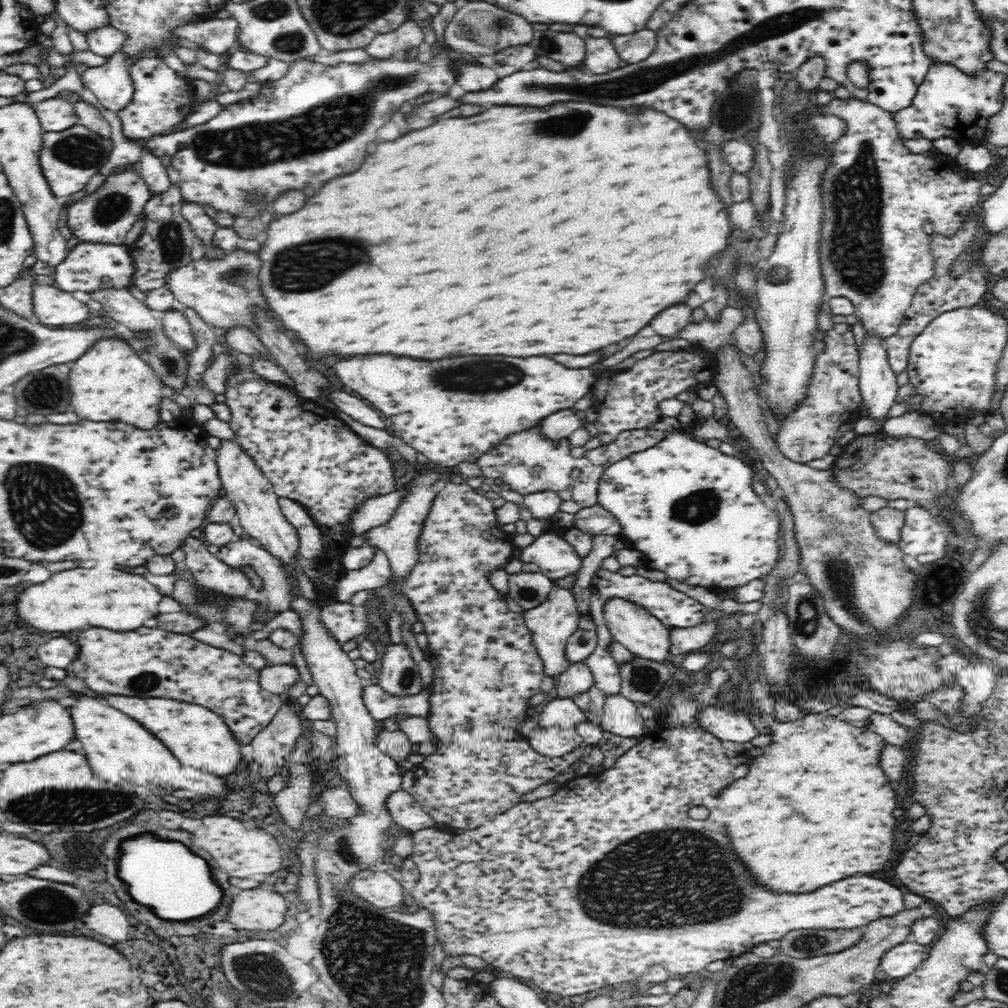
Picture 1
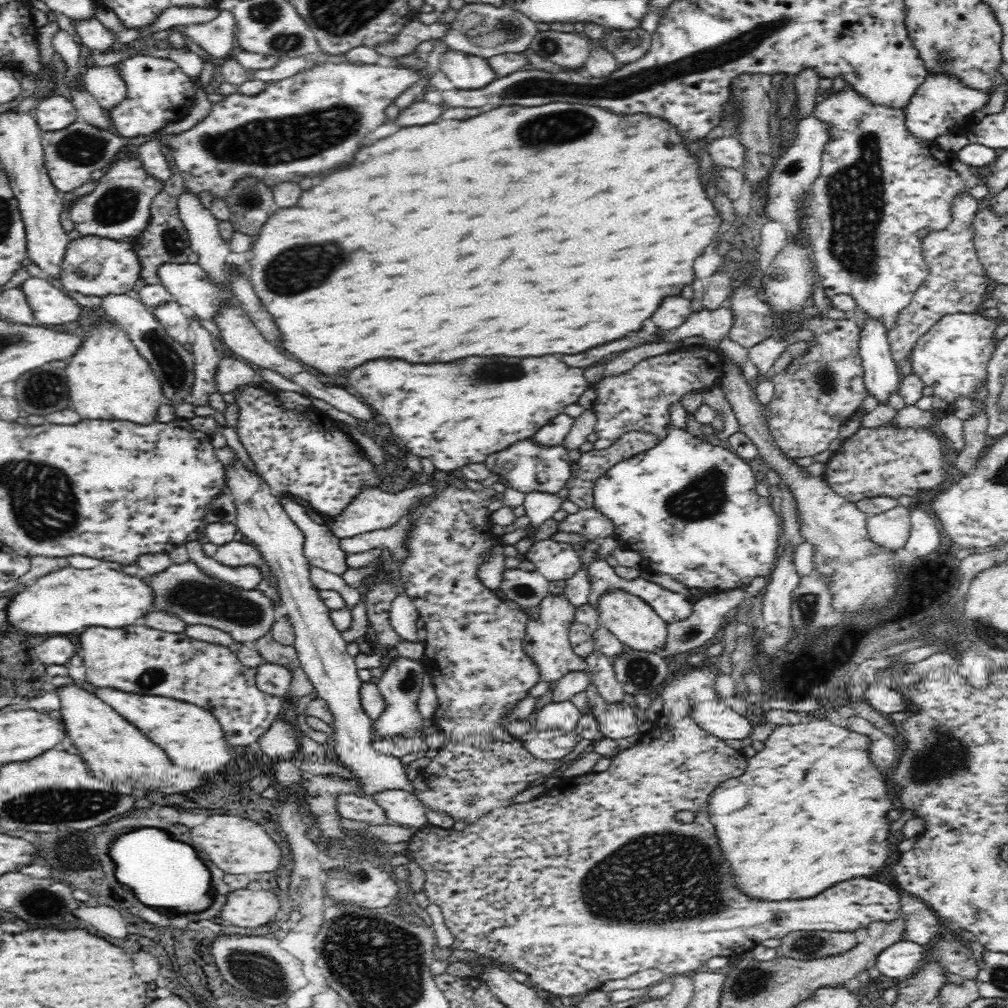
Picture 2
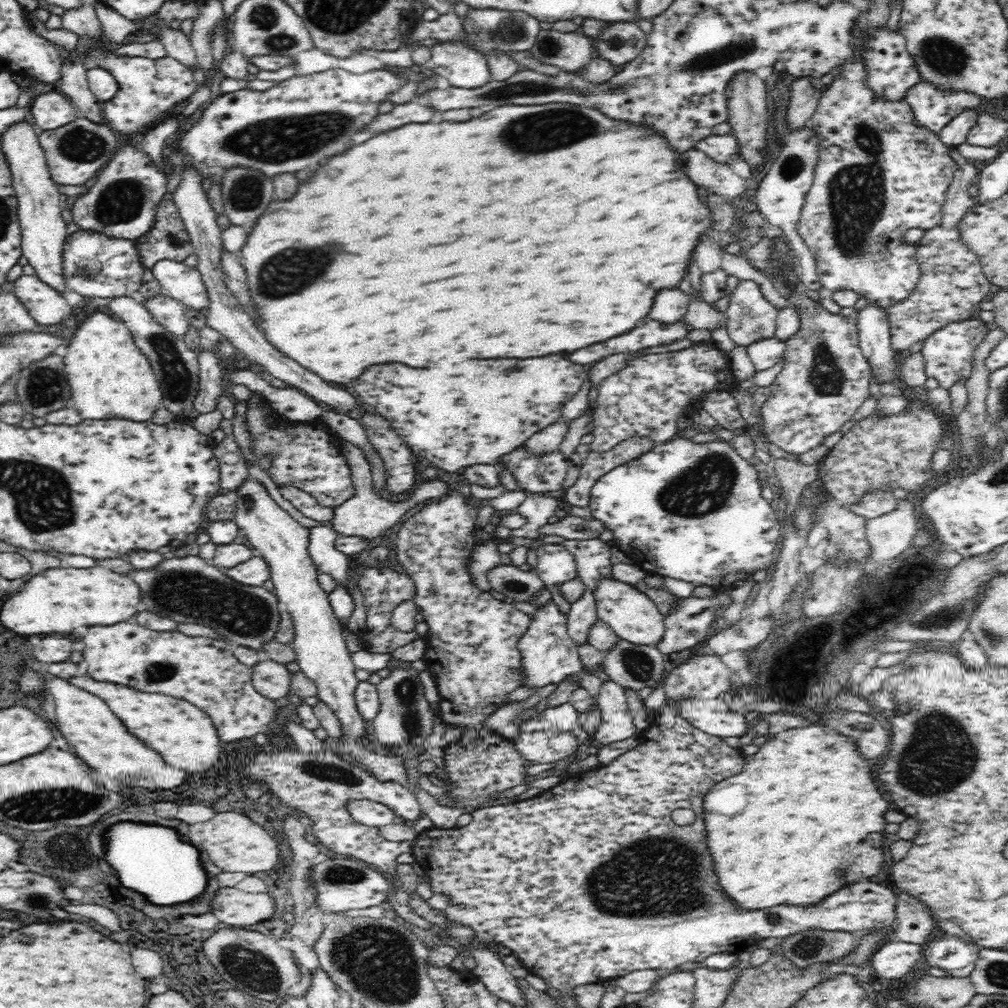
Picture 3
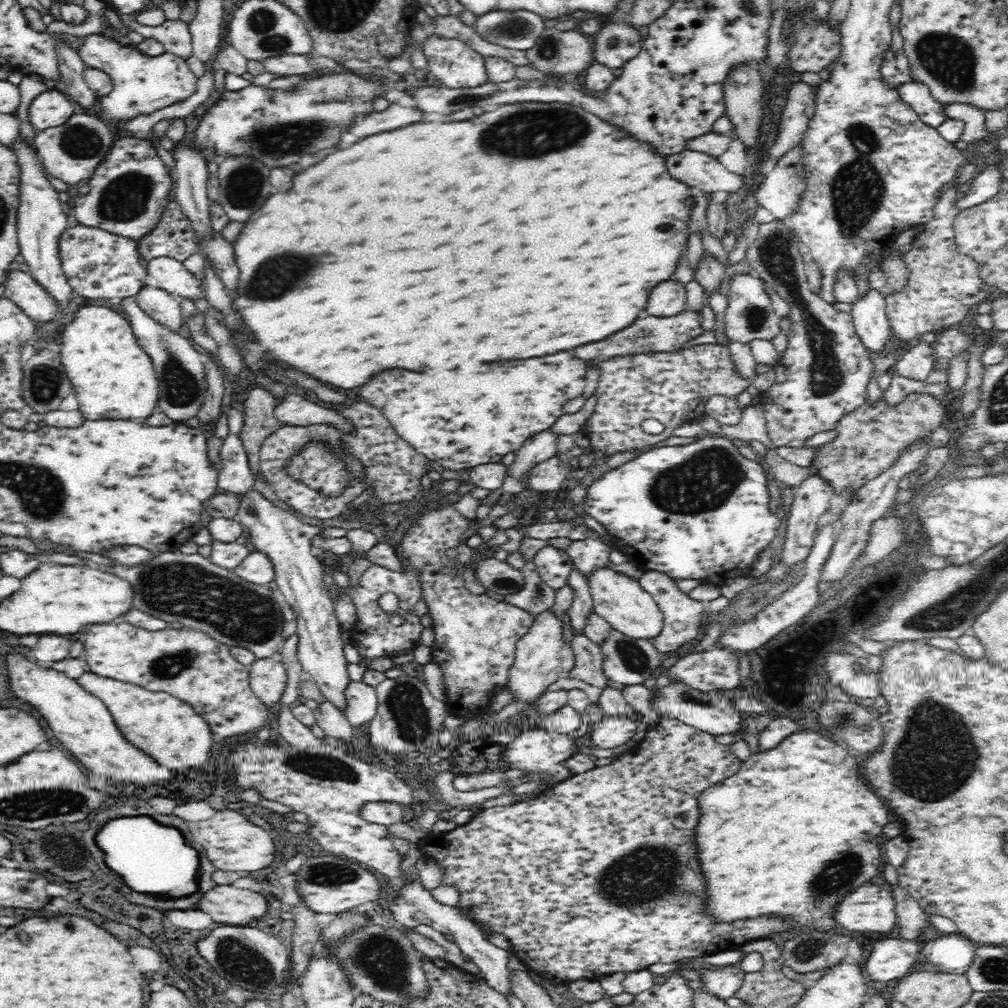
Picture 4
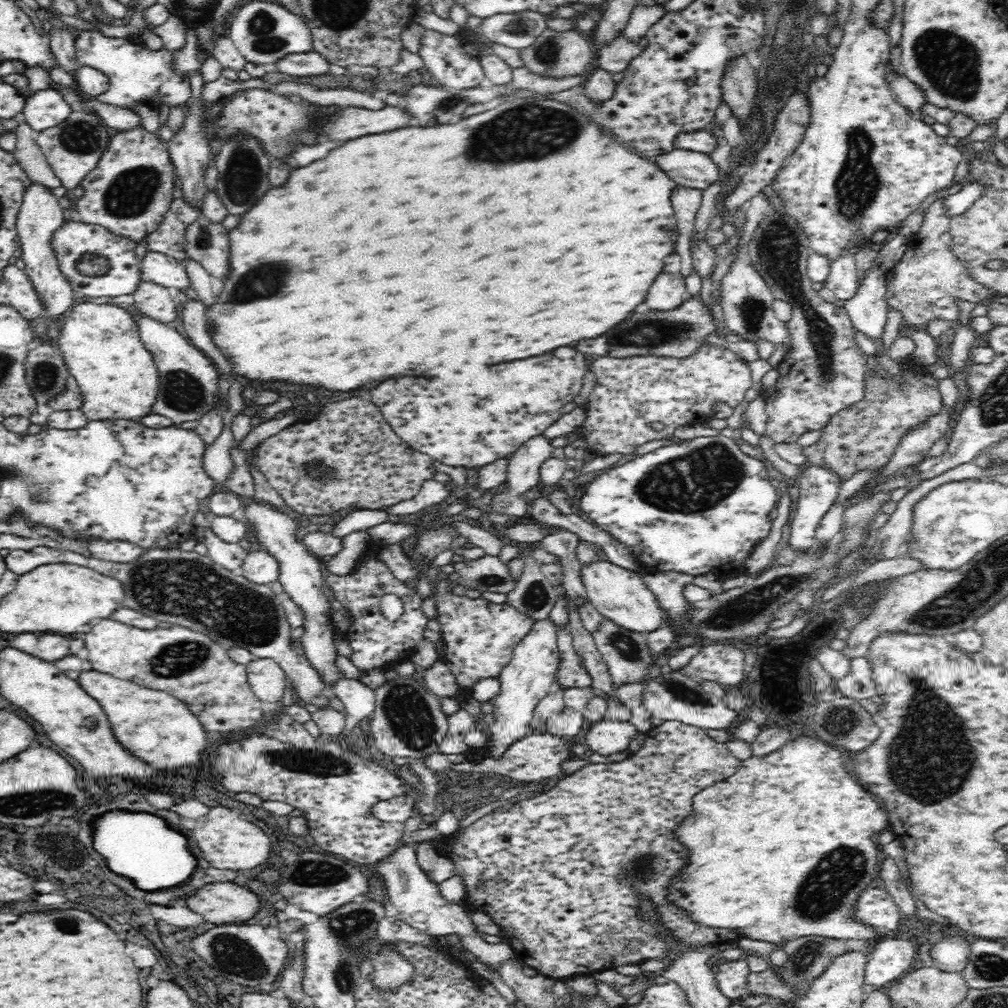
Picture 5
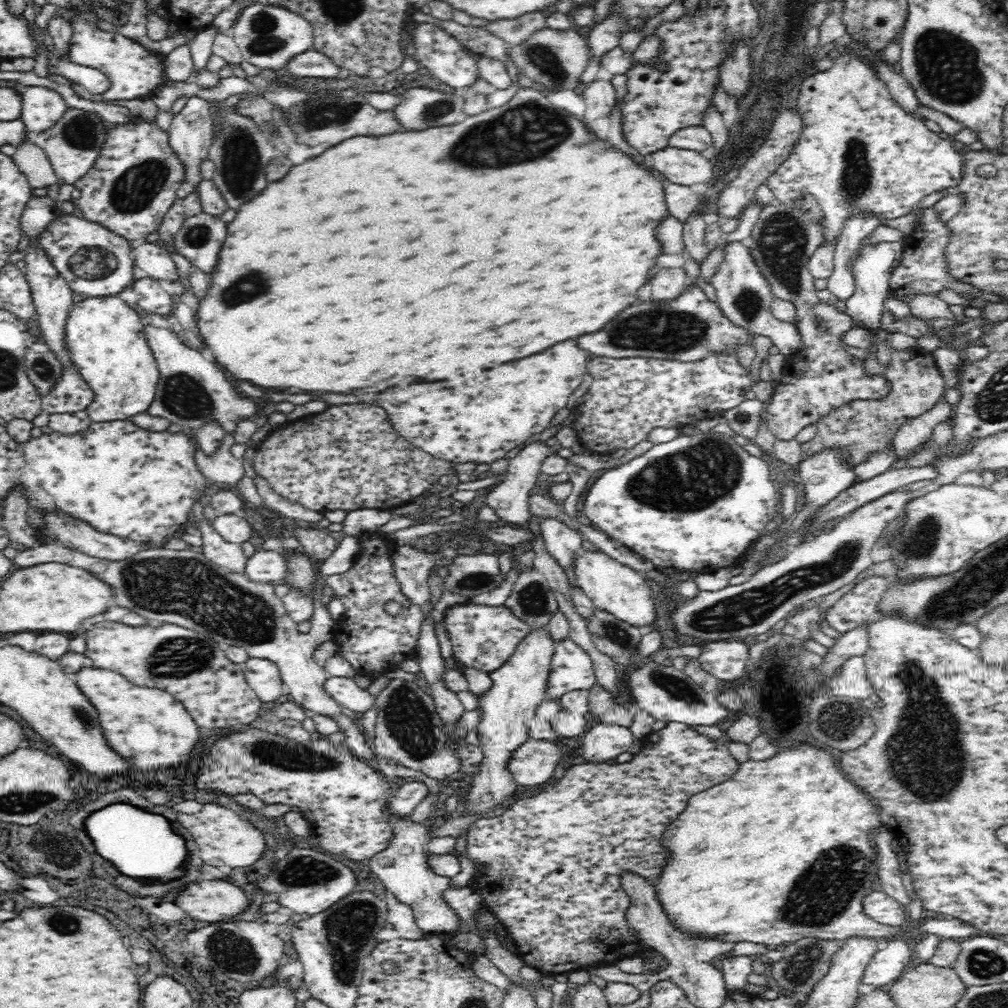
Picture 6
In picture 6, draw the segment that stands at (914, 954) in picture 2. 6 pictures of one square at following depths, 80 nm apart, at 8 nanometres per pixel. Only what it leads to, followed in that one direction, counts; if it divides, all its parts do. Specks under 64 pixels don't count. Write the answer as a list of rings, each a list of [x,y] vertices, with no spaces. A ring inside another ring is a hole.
[[[902,939],[888,940],[886,948],[878,949],[868,963],[861,984],[883,988],[894,982],[904,972],[912,952]]]

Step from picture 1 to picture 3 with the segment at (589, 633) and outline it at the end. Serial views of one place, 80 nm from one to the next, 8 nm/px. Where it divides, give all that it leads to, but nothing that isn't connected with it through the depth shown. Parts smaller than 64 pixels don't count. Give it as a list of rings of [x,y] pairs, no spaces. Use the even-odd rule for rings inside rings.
[[[584,586],[580,598],[571,604],[566,615],[567,633],[577,644],[587,642],[588,630],[598,619],[593,591]]]

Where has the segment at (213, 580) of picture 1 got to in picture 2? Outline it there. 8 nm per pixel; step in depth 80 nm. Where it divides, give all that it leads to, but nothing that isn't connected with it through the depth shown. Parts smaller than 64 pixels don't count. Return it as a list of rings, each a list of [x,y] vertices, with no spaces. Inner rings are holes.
[[[200,542],[186,543],[189,558],[199,564],[199,567],[210,576],[233,584],[236,588],[244,590],[254,590],[259,587],[259,584],[265,579],[259,566],[246,564],[246,566],[224,566],[216,561],[215,557],[208,557],[202,549]]]

